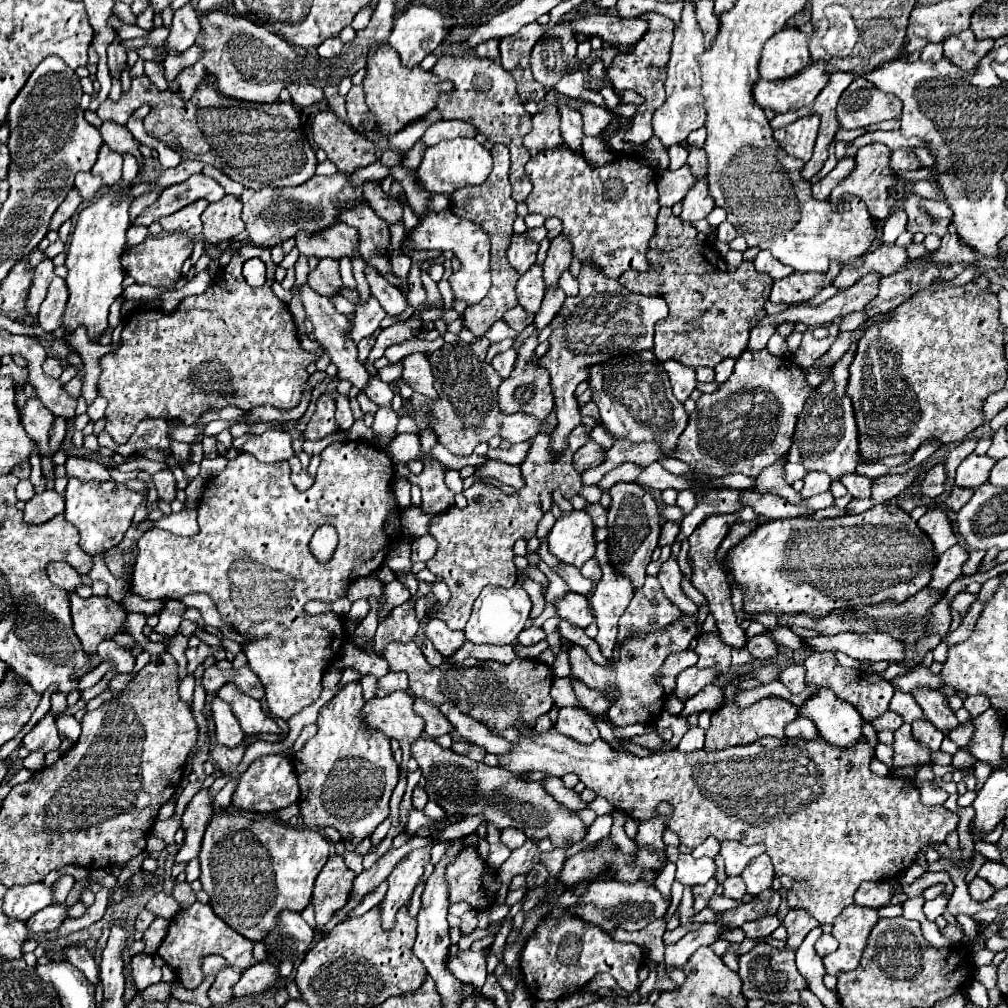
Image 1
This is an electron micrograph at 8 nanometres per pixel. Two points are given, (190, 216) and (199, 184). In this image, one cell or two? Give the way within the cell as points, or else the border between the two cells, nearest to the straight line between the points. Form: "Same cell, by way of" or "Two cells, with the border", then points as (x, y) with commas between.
Two cells, with the border (159, 221), (163, 217), (196, 203), (198, 200), (207, 200), (209, 203)

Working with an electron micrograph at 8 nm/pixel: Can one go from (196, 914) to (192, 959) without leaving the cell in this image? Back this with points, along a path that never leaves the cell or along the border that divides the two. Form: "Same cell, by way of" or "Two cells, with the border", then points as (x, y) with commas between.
Same cell, by way of (207, 936)

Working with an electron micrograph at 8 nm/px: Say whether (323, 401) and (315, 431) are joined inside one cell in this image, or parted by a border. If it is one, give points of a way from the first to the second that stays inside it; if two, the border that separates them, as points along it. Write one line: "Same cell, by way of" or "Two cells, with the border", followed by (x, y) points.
Same cell, by way of (318, 416)

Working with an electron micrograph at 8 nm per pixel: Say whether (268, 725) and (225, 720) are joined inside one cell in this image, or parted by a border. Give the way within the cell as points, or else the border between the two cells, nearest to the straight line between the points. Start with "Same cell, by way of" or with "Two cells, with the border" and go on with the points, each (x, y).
Two cells, with the border (218, 695), (224, 702), (227, 702), (227, 705), (230, 705), (231, 711), (238, 719), (246, 736)

